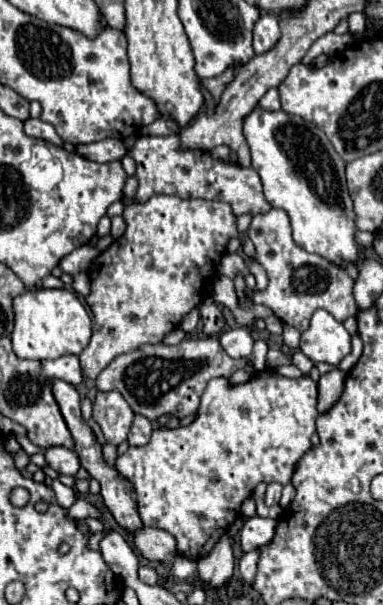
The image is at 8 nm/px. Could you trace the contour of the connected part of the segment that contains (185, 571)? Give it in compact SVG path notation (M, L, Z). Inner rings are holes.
M176 557L174 563L170 565L170 573L176 579L184 581L184 579L188 579L188 577L192 577L196 573L196 563L192 559L186 559L186 557Z

